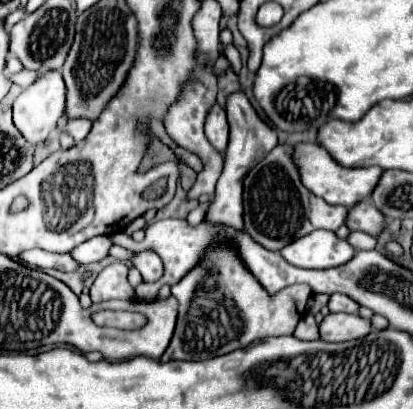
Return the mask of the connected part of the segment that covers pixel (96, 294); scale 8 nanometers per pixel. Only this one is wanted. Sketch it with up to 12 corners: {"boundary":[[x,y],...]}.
{"boundary":[[125,263],[105,267],[89,289],[93,303],[131,299]]}

